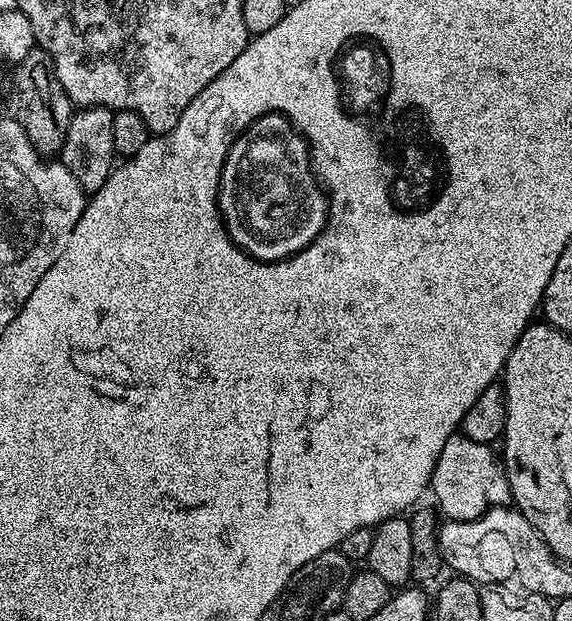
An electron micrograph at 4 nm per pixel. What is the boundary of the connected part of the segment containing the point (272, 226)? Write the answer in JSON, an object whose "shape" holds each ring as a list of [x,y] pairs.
{"shape":[[[265,114],[252,122],[233,142],[221,170],[219,209],[230,238],[254,258],[276,262],[297,254],[301,242],[315,240],[313,230],[321,226],[321,201],[326,197],[311,165],[311,155],[304,138],[284,114]]]}

